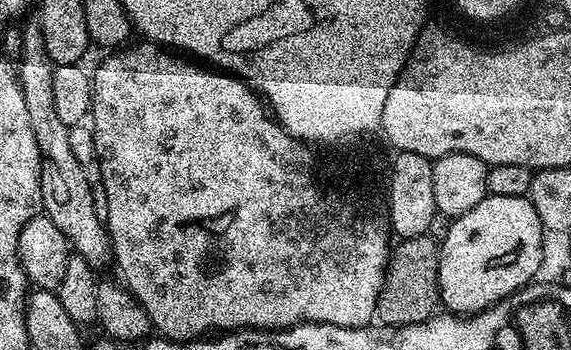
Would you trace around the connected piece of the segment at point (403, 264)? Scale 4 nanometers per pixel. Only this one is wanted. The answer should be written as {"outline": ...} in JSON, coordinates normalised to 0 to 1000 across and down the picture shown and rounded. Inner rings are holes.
{"outline":[[[751,671],[701,686],[685,711],[680,769],[673,789],[676,794],[671,820],[673,846],[667,849],[665,880],[657,900],[657,911],[667,929],[709,937],[713,926],[737,926],[741,914],[757,911],[771,869],[771,697]]]}

